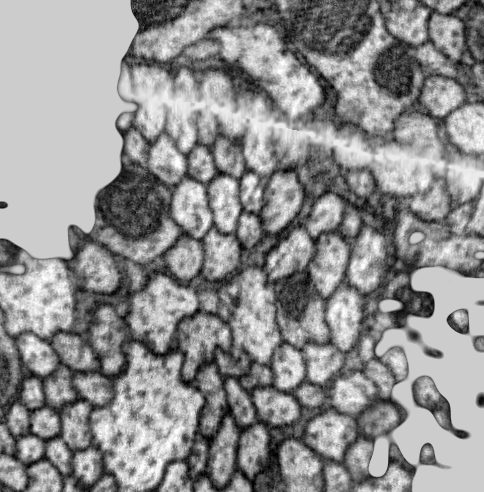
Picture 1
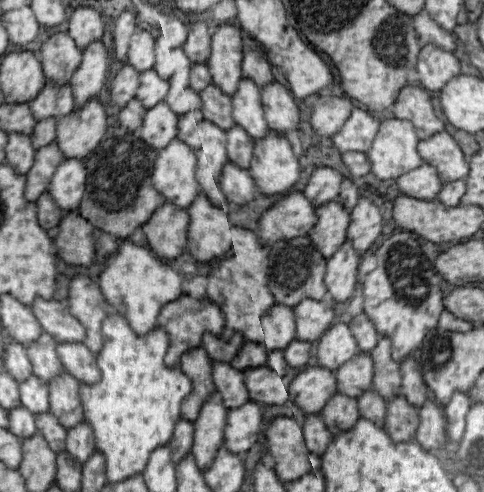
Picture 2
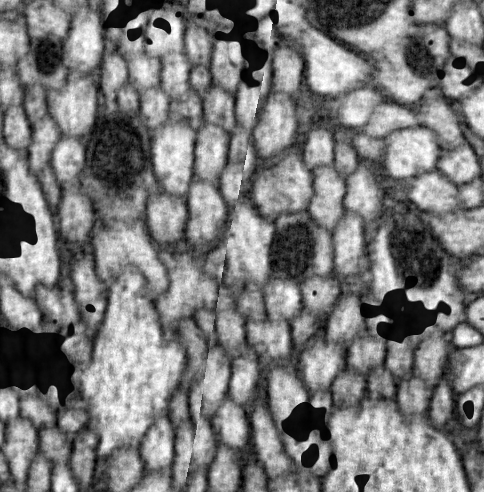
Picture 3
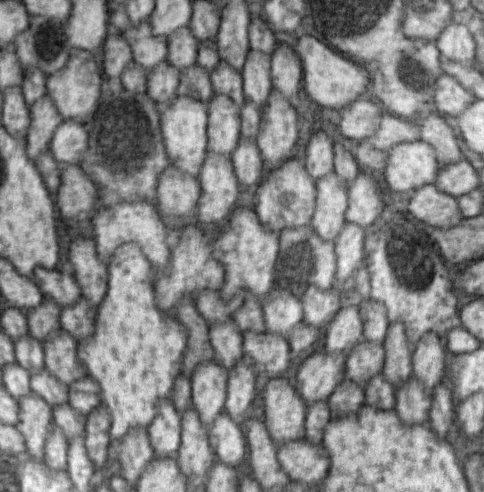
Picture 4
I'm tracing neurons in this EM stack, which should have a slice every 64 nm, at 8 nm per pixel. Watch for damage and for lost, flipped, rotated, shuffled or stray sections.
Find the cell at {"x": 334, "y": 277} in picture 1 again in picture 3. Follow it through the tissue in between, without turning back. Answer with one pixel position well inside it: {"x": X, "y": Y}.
{"x": 328, "y": 205}

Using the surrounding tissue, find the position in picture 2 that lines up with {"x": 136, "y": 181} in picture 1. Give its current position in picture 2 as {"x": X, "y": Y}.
{"x": 124, "y": 157}

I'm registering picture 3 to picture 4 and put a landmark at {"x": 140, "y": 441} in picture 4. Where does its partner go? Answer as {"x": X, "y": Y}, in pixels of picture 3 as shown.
{"x": 131, "y": 453}

